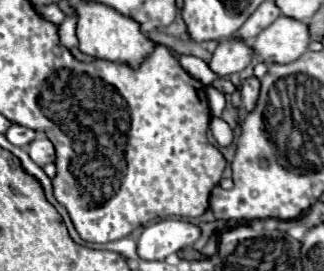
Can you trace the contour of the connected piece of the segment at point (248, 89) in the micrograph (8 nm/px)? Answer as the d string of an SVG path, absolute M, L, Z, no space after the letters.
M249 77L241 87L241 95L243 95L243 107L247 111L253 111L255 103L257 103L257 97L259 97L259 79Z

